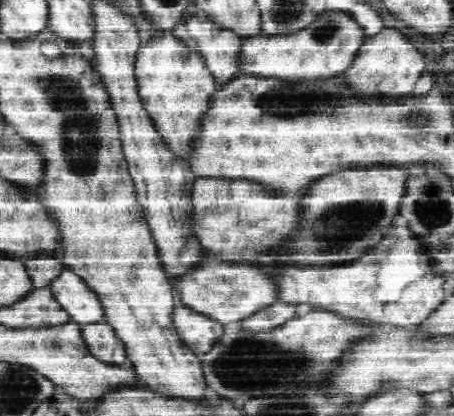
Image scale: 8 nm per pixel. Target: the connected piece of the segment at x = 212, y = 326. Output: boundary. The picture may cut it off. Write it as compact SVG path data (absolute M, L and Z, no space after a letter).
M181 302L172 306L172 322L177 334L200 356L221 338L225 326L217 319Z

